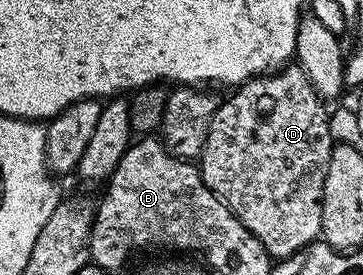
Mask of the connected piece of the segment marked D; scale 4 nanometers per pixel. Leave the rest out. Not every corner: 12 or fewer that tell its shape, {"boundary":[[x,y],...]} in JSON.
{"boundary":[[297,63],[219,104],[202,181],[271,258],[322,235],[336,144]]}

